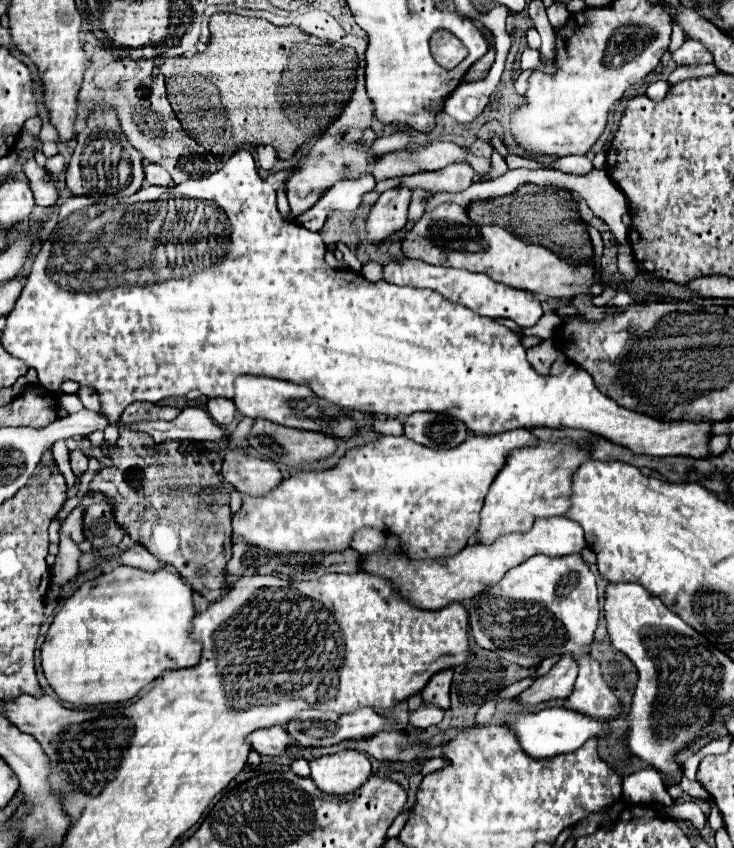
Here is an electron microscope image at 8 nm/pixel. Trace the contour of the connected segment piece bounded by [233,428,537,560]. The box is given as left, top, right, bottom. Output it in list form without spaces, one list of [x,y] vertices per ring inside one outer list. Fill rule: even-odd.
[[[521,428],[521,430],[513,430],[513,432],[503,432],[503,434],[497,434],[497,436],[469,436],[465,440],[465,444],[457,446],[457,448],[451,448],[451,450],[433,450],[433,448],[425,448],[421,444],[413,444],[413,440],[409,440],[407,436],[381,436],[377,442],[371,442],[359,450],[351,450],[347,452],[341,462],[331,468],[331,470],[325,470],[325,472],[299,472],[297,476],[291,476],[287,480],[283,480],[277,490],[269,492],[269,496],[263,496],[261,500],[253,500],[249,496],[243,496],[243,506],[241,510],[233,516],[233,540],[249,540],[251,544],[257,544],[261,550],[265,552],[333,552],[337,548],[349,548],[351,544],[351,536],[355,530],[363,528],[363,526],[371,526],[371,528],[377,528],[381,532],[393,532],[401,538],[401,544],[403,548],[407,550],[409,558],[413,560],[423,560],[423,558],[447,558],[447,556],[453,556],[457,554],[459,550],[463,550],[469,542],[469,538],[477,532],[477,526],[479,526],[479,512],[483,508],[483,500],[485,500],[485,494],[493,482],[493,478],[497,476],[497,472],[503,468],[505,464],[505,454],[509,450],[515,450],[515,448],[523,448],[527,444],[535,444],[537,438]]]

